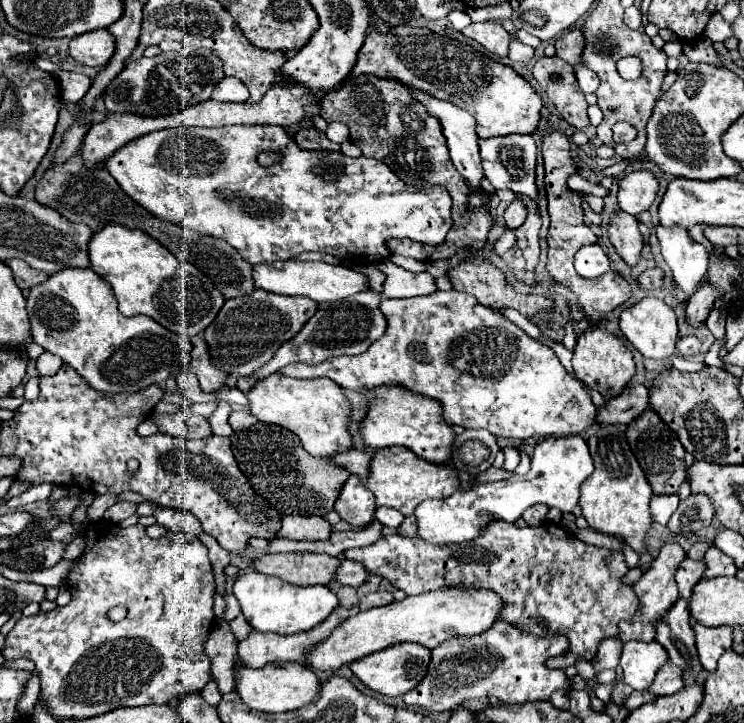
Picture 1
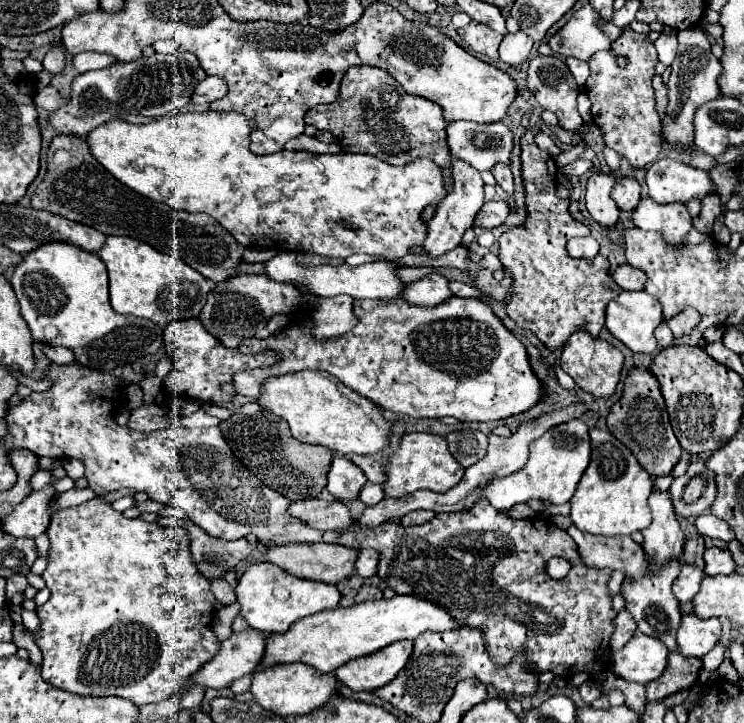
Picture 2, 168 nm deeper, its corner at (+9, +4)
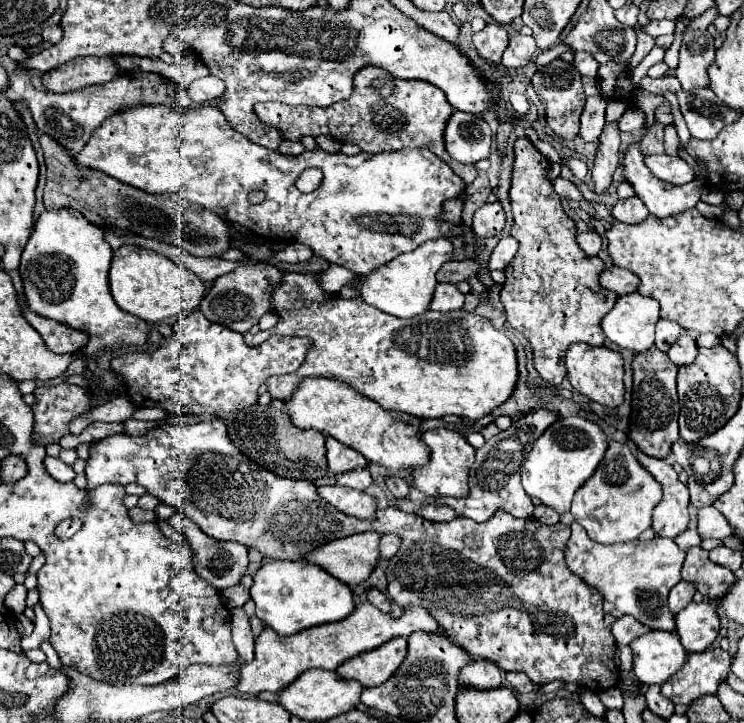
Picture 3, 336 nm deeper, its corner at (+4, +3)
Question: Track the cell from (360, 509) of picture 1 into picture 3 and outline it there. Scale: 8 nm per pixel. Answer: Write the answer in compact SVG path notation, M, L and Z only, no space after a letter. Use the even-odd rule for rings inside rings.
M327 439L327 461L329 461L329 475L359 471L367 467L367 461L357 451L337 443L335 439Z

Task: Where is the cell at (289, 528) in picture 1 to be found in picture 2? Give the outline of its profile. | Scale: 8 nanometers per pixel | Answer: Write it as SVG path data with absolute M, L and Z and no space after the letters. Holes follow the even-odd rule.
M308 498L302 502L294 502L290 506L290 514L318 530L346 530L354 522L354 518L350 516L350 508L338 498Z

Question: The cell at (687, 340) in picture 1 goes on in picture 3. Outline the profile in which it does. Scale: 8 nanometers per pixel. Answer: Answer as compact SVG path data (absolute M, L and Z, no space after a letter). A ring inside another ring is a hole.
M659 321L657 323L657 333L655 333L655 347L659 351L667 351L671 347L671 343L675 343L675 339L683 333L683 329L677 323L667 323L667 321Z

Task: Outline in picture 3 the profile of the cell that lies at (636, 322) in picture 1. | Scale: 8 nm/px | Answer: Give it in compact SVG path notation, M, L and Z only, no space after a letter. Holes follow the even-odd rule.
M631 293L617 299L615 307L603 317L601 329L605 337L619 347L643 353L653 347L657 321L659 301Z

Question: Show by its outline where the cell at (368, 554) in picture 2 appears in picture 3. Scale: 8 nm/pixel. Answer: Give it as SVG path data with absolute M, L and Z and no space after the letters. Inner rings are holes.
M385 535L379 541L379 561L391 559L399 549L399 537L397 535Z

